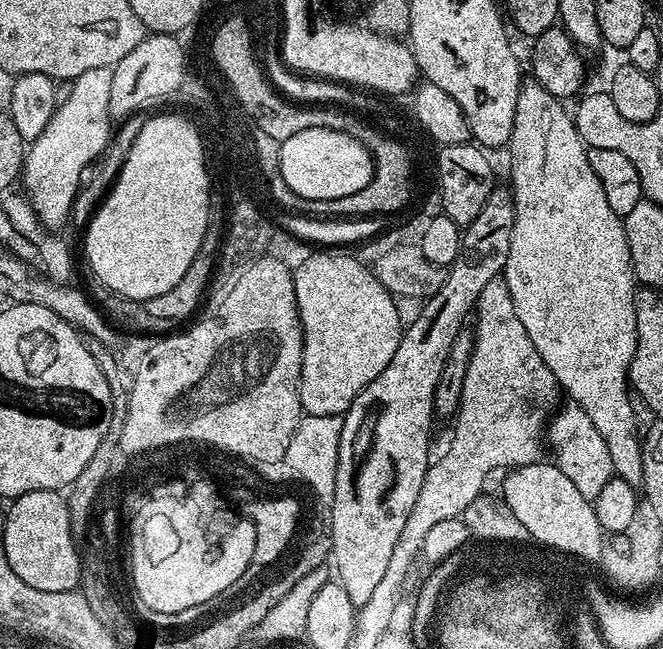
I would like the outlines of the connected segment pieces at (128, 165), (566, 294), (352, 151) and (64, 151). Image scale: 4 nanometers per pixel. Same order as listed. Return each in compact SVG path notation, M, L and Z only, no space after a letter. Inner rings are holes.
M156 116L153 120L145 119L137 140L119 165L120 177L115 177L116 185L113 186L112 193L105 198L104 205L100 204L95 209L94 215L86 224L88 237L84 240L84 252L88 255L88 264L92 267L93 274L100 279L99 283L103 287L114 290L131 300L143 302L150 298L158 298L158 294L166 294L166 290L170 290L170 286L175 286L182 279L182 274L186 274L190 262L194 262L194 254L198 254L199 244L206 234L206 205L210 193L208 188L204 189L206 173L200 168L200 144L194 142L201 134L201 129L191 119L188 121L184 116Z
M524 82L520 85L518 94L518 106L514 110L514 130L510 141L512 148L512 201L514 202L514 226L510 234L510 254L506 258L506 266L502 273L502 278L510 290L512 305L516 311L518 322L526 326L526 334L530 334L530 342L534 342L534 350L546 362L550 374L554 374L557 385L568 395L567 399L571 403L584 411L586 418L594 422L594 430L602 434L602 442L606 442L606 450L610 450L610 462L612 463L613 473L619 479L625 480L634 488L641 487L644 483L642 474L642 440L636 436L636 412L632 409L632 396L628 393L628 371L631 373L634 368L636 358L636 294L638 291L638 281L635 271L632 268L630 246L627 244L627 234L624 233L624 221L614 210L610 210L610 205L606 202L606 194L602 190L602 182L598 182L598 174L594 174L594 169L590 166L588 148L584 139L578 134L576 121L563 108L561 97L550 94L535 82Z
M315 128L314 130L302 130L302 134L294 134L280 141L280 169L282 178L286 178L286 186L290 186L294 194L307 200L335 202L346 198L347 195L358 194L367 186L373 176L373 161L362 142L356 141L350 134L339 133L333 128Z
M112 68L86 70L71 81L72 93L61 99L56 113L46 122L46 130L27 145L22 169L23 191L30 206L44 228L60 230L69 223L72 204L82 187L80 179L88 163L96 162L108 147L114 135L114 118L110 114L110 78Z

